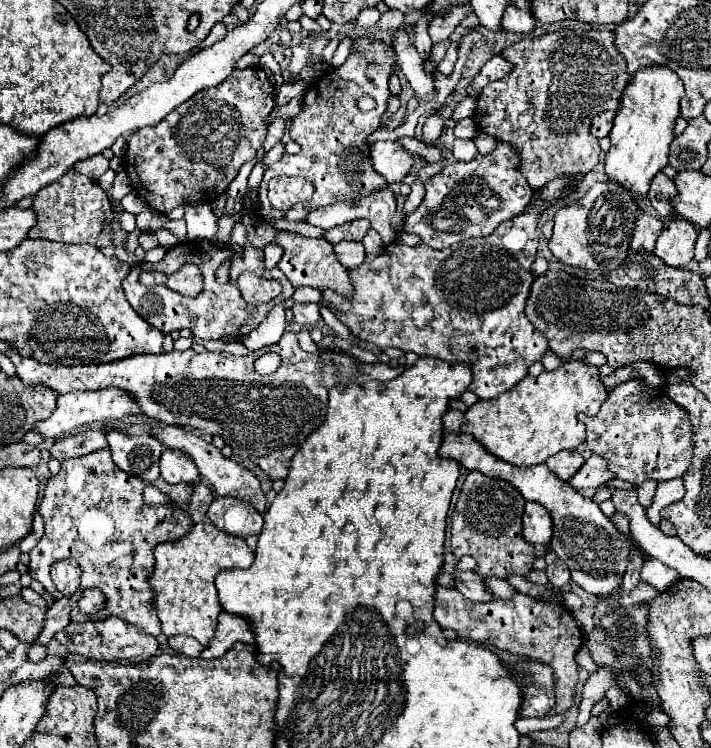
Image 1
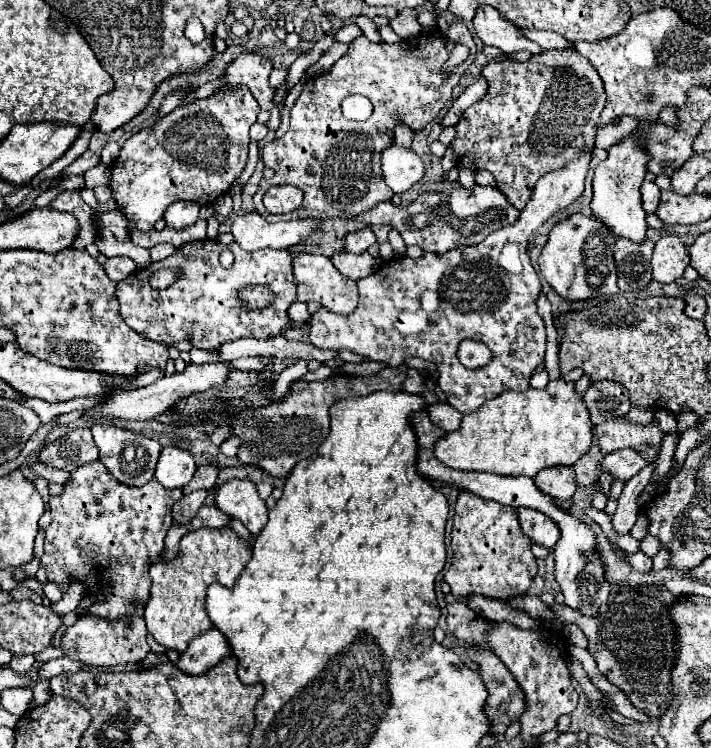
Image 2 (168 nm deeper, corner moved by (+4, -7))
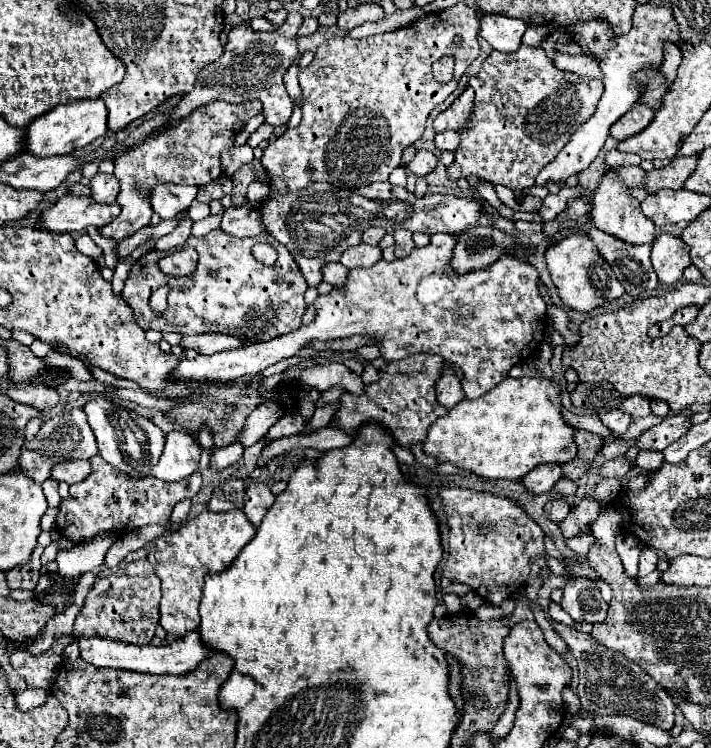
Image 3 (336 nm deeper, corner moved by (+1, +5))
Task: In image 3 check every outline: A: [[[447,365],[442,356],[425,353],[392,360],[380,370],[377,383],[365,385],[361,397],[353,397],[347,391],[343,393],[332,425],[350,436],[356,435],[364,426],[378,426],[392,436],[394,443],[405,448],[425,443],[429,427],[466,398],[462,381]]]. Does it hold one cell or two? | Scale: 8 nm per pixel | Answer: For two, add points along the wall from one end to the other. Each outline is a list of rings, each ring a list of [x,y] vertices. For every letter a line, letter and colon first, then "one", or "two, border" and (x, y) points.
A: two, border (444, 361), (439, 369), (438, 378), (434, 383), (434, 391), (438, 402), (448, 408)

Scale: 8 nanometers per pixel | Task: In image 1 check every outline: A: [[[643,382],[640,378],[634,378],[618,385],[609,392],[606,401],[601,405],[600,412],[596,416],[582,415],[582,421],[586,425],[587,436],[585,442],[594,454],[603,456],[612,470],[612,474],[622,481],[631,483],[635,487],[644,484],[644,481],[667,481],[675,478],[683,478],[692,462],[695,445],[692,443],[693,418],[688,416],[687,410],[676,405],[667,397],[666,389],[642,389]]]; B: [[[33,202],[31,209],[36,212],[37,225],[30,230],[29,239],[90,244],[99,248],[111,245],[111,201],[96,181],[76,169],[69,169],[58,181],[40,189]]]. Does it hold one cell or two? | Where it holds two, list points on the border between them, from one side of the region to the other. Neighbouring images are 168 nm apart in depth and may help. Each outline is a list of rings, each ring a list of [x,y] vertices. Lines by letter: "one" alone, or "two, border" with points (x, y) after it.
A: one
B: one

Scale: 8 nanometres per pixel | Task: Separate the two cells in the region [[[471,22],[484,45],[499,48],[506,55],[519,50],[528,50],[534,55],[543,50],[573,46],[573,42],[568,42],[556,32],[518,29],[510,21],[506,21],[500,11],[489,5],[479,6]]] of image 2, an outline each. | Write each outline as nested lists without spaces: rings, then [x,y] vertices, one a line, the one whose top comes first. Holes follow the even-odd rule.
[[[479,6],[471,22],[484,45],[499,48],[506,55],[519,50],[528,50],[532,55],[543,51],[541,46],[525,38],[518,27],[506,21],[494,7]]]
[[[519,29],[519,32],[531,42],[541,46],[543,50],[564,49],[573,46],[573,42],[568,42],[568,40],[556,32],[534,29]]]

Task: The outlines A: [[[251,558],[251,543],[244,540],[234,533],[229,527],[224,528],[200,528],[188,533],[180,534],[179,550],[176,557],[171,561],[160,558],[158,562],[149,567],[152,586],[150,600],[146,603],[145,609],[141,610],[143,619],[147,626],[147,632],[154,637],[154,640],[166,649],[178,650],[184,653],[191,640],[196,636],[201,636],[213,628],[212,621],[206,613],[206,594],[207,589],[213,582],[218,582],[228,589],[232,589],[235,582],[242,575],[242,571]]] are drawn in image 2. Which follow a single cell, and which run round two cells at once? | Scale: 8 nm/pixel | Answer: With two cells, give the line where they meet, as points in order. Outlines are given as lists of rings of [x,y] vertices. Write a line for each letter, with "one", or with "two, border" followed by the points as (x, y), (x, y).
A: one

